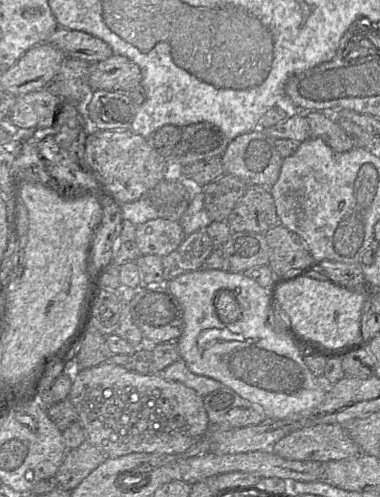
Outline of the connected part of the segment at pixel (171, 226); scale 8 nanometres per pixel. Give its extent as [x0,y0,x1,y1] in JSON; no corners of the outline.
[136,218,185,258]

